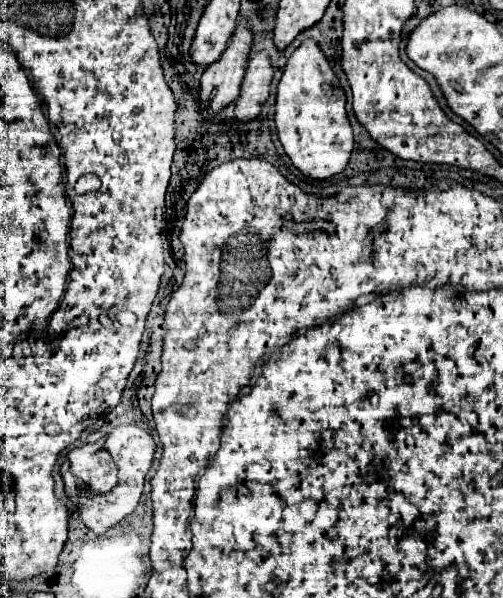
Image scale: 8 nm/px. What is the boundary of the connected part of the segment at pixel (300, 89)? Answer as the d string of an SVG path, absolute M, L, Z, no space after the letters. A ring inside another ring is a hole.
M305 39L301 43L301 47L295 49L295 53L289 57L285 73L279 81L275 125L277 125L277 135L279 135L279 141L281 141L287 157L303 175L307 175L311 179L329 179L329 177L341 173L347 167L347 163L351 159L351 151L353 151L353 131L351 131L351 123L349 123L347 111L345 111L345 93L341 89L339 97L337 97L337 93L327 95L323 85L331 85L333 89L339 89L339 87L335 87L337 77L331 71L319 45L313 39Z

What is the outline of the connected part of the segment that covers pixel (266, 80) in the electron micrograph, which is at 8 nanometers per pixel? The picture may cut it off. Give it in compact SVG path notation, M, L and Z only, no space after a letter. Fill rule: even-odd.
M255 53L255 57L249 61L245 79L241 83L241 93L235 101L235 117L241 123L249 123L259 117L263 103L269 97L273 69L269 63L267 53Z

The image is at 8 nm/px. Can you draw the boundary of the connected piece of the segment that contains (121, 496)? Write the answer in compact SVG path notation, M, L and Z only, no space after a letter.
M115 427L115 429L111 429L107 433L105 449L109 449L109 453L111 453L111 457L113 457L113 461L117 463L117 469L119 469L119 483L109 493L97 495L87 487L79 487L77 477L73 477L71 471L69 471L69 461L63 461L63 465L61 465L61 475L63 475L63 483L65 483L65 495L79 509L79 513L81 513L79 517L85 523L85 527L91 529L95 535L103 535L107 529L115 527L121 519L131 515L135 511L135 507L139 505L145 475L147 475L147 471L151 469L151 463L153 463L155 441L141 427Z

